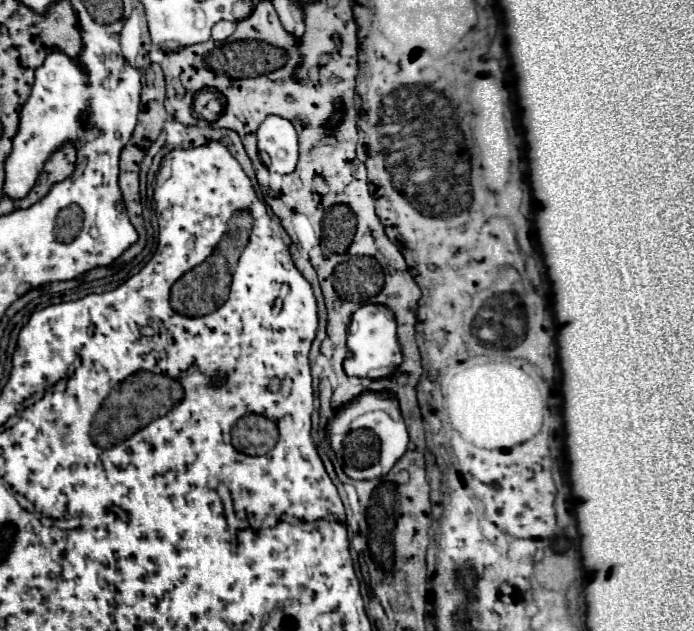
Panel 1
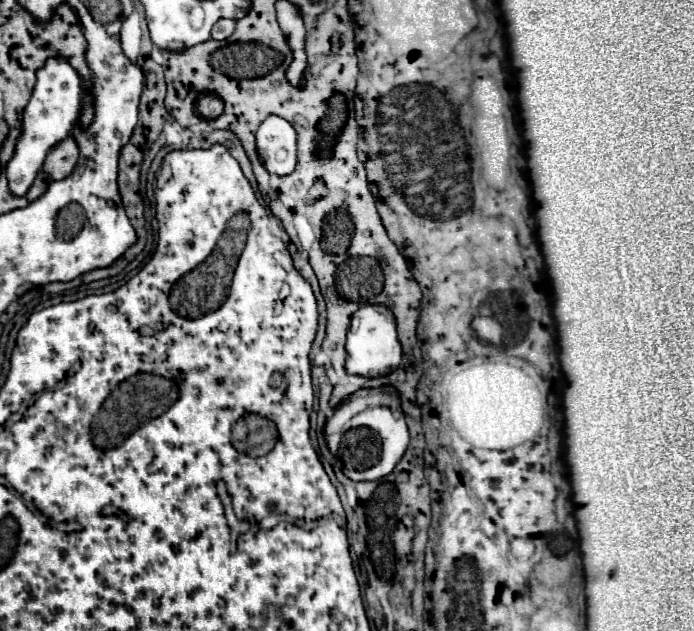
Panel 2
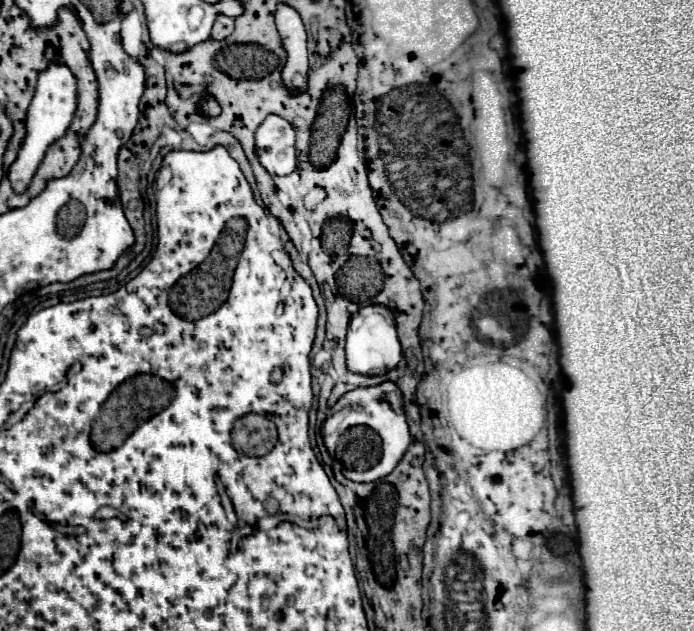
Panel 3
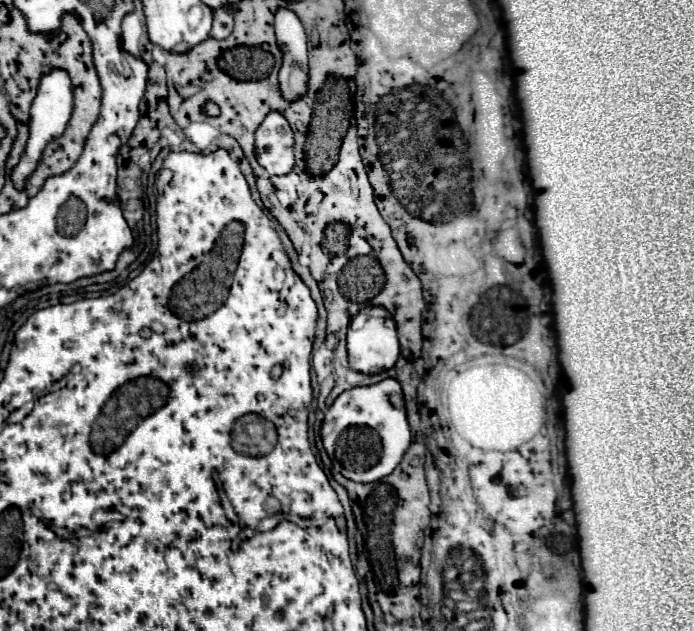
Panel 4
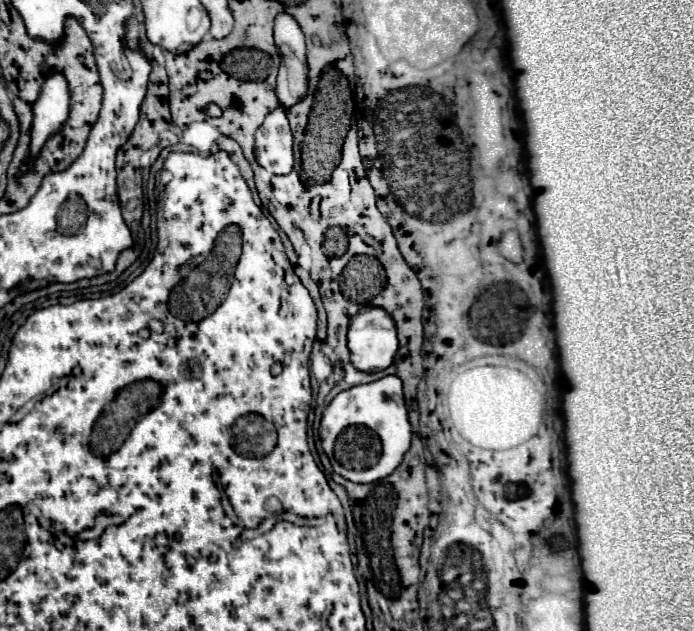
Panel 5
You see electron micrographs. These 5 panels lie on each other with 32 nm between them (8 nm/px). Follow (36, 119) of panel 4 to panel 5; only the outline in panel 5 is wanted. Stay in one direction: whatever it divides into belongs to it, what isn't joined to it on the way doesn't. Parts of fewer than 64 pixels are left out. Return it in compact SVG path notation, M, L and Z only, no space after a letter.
M52 74L44 78L40 96L32 106L32 112L34 112L34 120L32 120L28 154L30 158L36 158L44 142L50 138L50 132L60 132L68 118L70 90L64 74Z

